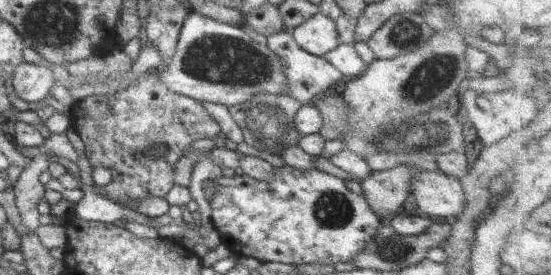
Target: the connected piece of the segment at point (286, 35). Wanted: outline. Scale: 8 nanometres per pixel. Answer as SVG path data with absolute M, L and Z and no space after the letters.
M289 30L272 33L266 38L267 48L281 60L283 64L283 74L287 80L287 95L296 100L301 105L309 104L310 101L334 85L342 76L326 62L322 57L316 57L302 51L293 40Z

